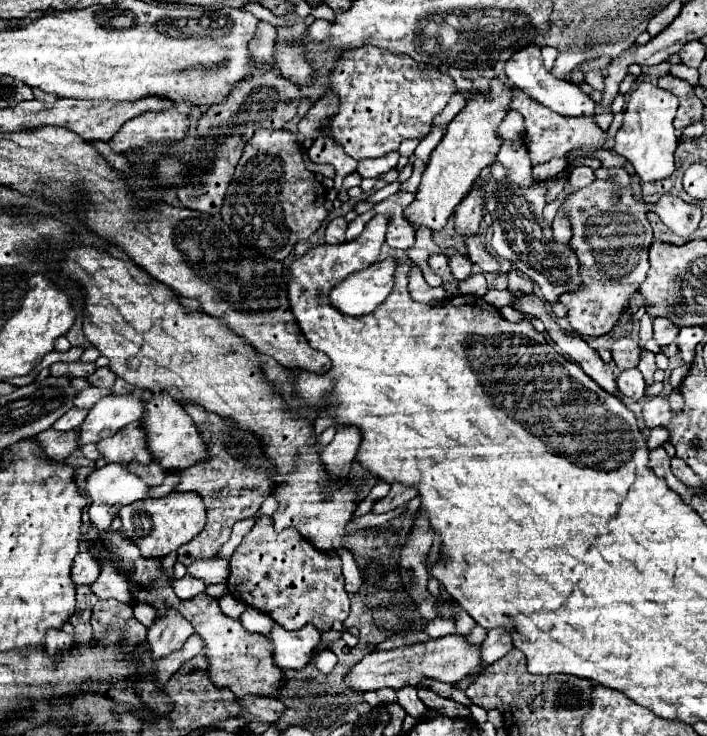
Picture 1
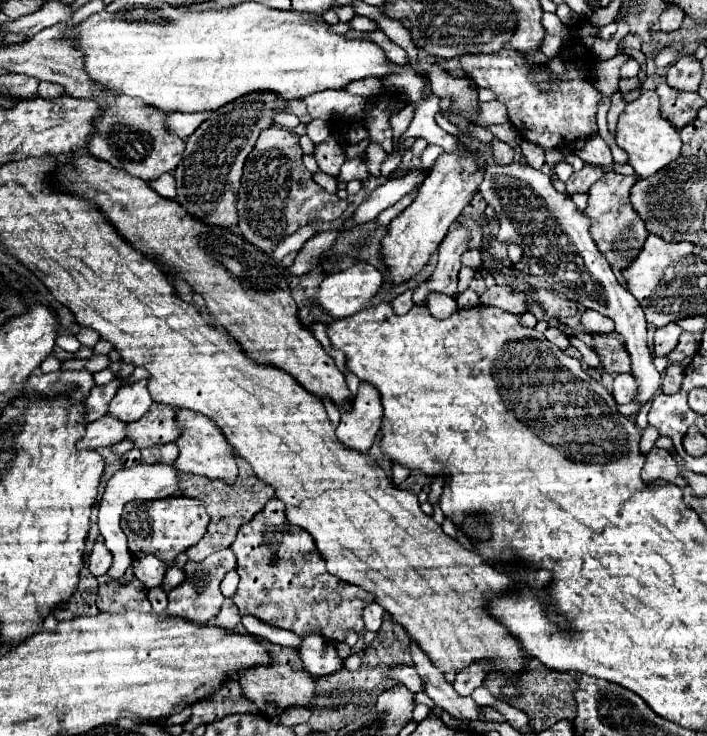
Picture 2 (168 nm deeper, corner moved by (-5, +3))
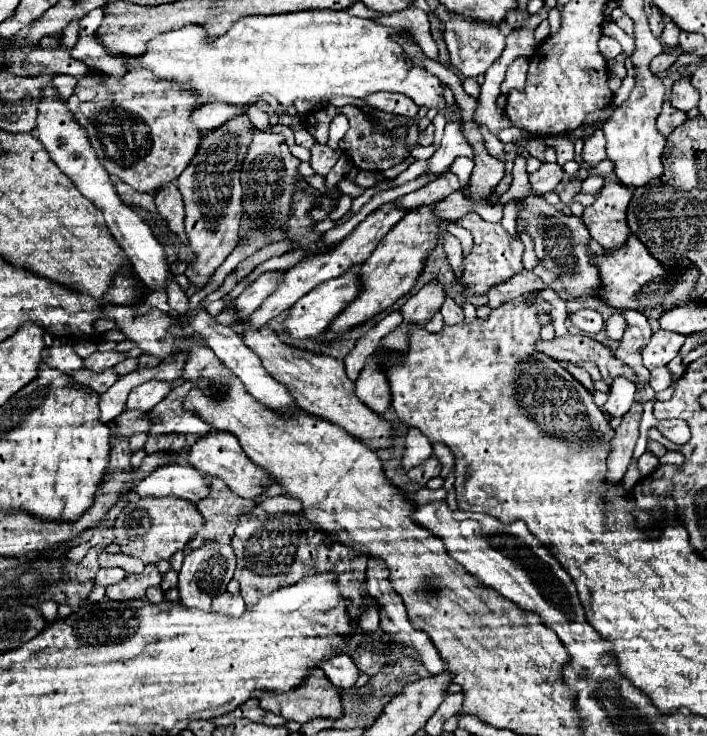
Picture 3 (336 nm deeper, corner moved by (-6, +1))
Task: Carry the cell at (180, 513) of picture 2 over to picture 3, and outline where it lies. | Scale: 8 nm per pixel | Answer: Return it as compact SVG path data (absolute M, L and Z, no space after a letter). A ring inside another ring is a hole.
M175 495L167 497L141 497L129 501L125 509L115 519L115 543L121 547L121 553L141 559L143 563L157 563L169 559L175 551L183 549L203 527L203 517L197 511L195 503L179 499Z

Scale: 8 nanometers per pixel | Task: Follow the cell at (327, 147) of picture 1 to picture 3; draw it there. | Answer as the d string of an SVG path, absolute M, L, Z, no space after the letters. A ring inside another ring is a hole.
M313 145L311 147L311 161L309 163L311 163L313 171L319 173L319 175L323 175L323 177L335 167L337 159L339 159L337 151L331 149L331 147L327 147L327 145Z

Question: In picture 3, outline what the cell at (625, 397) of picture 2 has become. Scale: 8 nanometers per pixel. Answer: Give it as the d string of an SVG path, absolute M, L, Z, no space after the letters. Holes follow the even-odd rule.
M623 377L615 379L611 383L611 391L609 391L609 399L605 403L605 413L609 417L623 417L633 403L633 395L635 395L635 385Z

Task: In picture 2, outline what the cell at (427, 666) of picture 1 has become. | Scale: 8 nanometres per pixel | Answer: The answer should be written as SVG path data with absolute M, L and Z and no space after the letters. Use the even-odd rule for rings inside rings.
M392 665L392 667L386 669L386 675L396 679L400 685L406 685L406 689L410 689L412 693L424 691L422 679L418 677L418 673L412 665Z

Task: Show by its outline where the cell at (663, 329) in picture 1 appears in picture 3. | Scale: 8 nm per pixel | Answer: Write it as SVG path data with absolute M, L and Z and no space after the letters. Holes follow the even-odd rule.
M655 331L647 347L643 349L643 365L647 369L667 365L683 347L685 337L673 331Z

